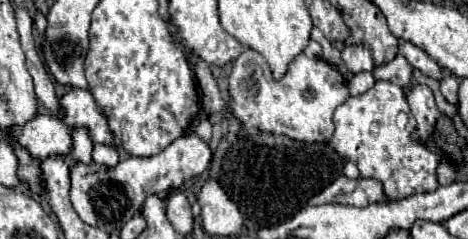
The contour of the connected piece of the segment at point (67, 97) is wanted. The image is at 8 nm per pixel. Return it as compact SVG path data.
M69 90L67 94L61 96L59 104L61 104L61 114L67 126L87 128L93 142L113 144L107 120L101 114L89 90Z

